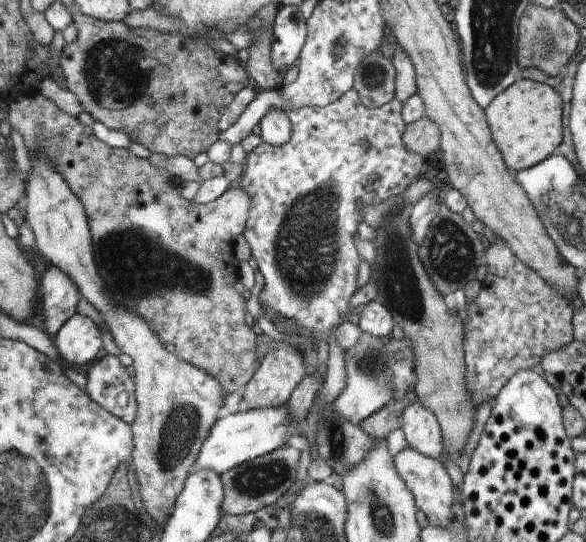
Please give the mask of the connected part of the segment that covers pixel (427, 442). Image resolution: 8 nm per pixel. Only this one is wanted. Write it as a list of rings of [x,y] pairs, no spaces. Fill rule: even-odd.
[[[413,402],[403,410],[400,429],[405,433],[409,448],[443,463],[462,501],[464,475],[455,461],[444,453],[442,431],[435,414],[421,402]]]

